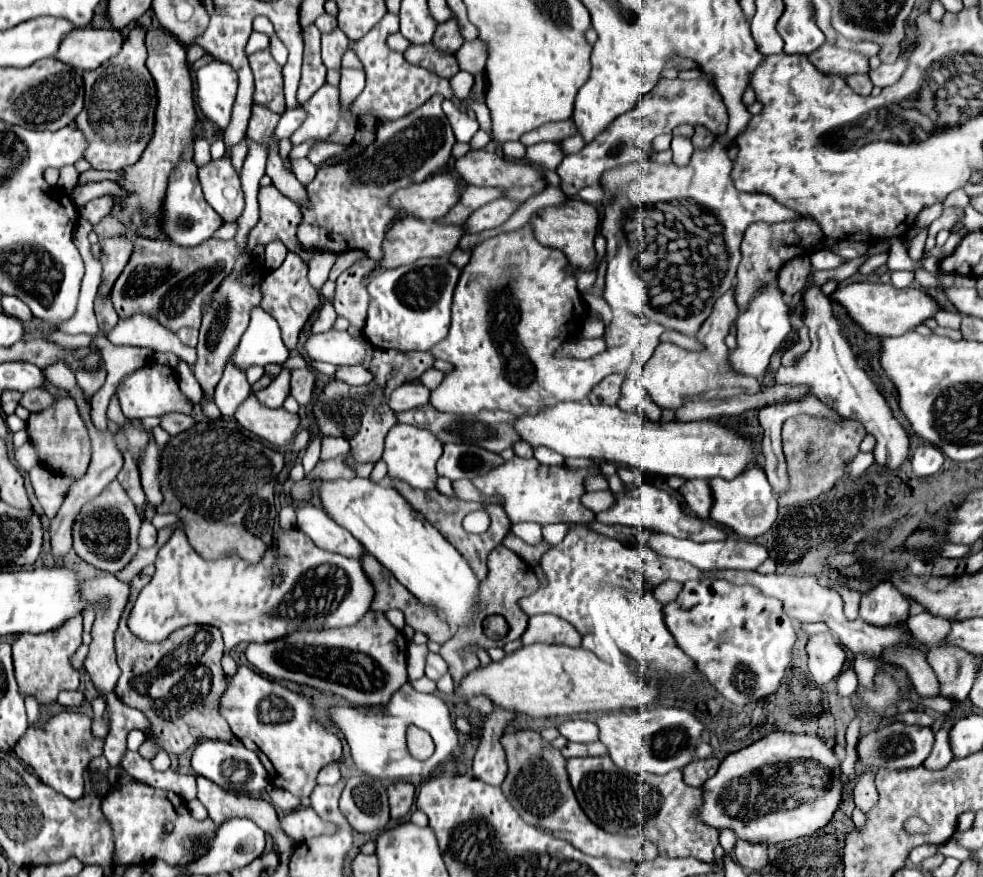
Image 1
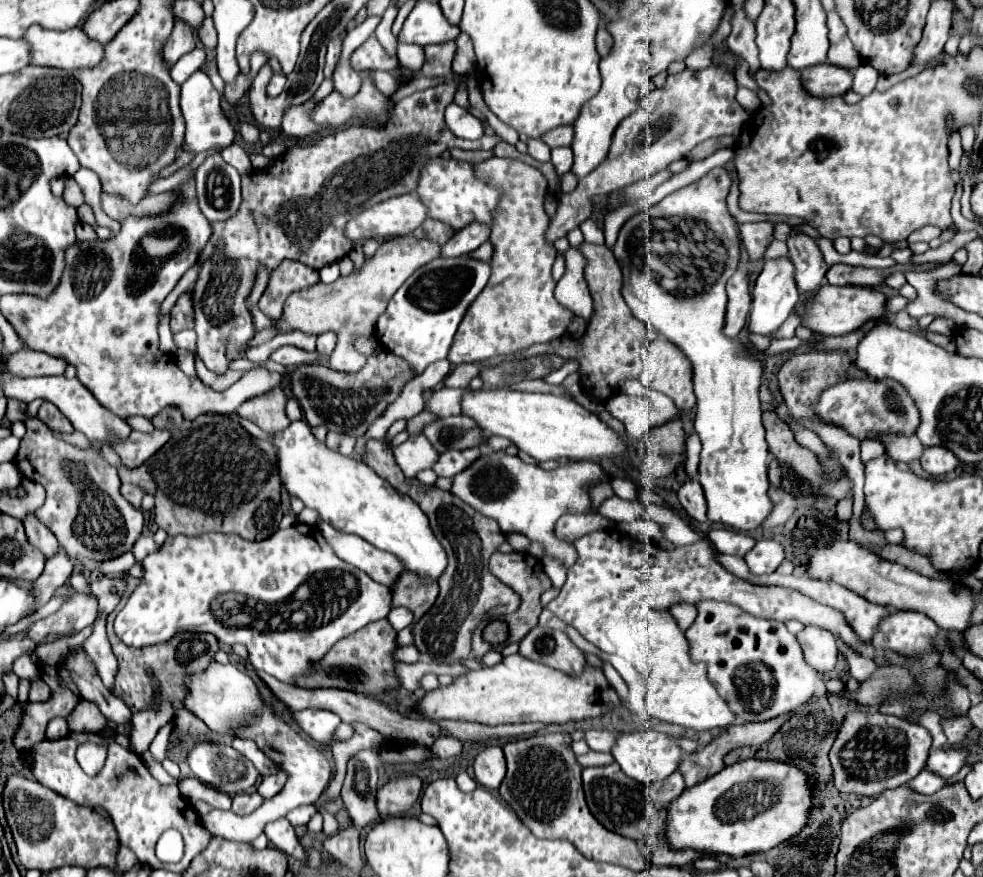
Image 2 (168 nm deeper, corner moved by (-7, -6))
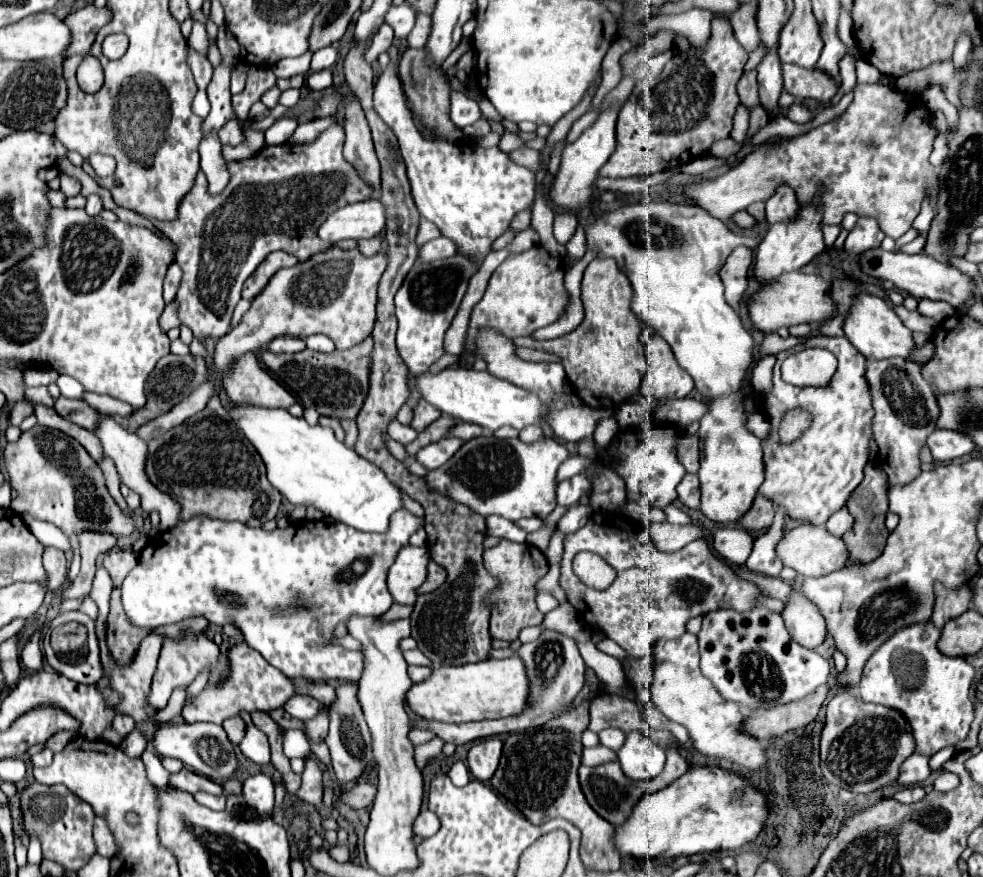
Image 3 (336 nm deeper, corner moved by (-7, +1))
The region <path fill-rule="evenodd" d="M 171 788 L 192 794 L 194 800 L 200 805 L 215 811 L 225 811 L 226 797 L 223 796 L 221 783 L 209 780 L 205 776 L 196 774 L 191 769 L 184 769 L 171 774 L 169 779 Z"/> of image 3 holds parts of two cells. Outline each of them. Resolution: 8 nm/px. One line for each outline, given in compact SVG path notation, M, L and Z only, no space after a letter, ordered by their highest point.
M185 767L177 774L170 775L169 785L171 788L177 788L192 795L200 791L215 796L223 795L221 783L209 780L205 776L191 771L191 769L187 770Z
M197 792L193 795L194 800L200 805L206 806L215 811L225 811L226 797L223 795L215 796L204 792Z

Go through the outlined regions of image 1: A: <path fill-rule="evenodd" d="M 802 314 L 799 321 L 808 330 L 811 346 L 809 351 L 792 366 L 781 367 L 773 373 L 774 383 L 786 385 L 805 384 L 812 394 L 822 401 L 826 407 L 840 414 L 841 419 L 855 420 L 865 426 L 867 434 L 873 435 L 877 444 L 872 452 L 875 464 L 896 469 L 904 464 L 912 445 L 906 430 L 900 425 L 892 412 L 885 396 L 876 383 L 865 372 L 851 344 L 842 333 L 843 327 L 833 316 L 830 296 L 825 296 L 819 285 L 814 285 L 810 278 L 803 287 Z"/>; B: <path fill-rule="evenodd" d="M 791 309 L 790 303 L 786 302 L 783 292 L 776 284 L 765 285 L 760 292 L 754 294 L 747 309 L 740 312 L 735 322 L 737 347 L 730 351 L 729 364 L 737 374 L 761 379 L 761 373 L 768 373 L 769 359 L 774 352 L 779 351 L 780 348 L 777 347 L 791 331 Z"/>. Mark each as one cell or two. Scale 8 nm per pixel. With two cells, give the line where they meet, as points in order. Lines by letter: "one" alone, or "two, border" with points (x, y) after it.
A: one
B: one

